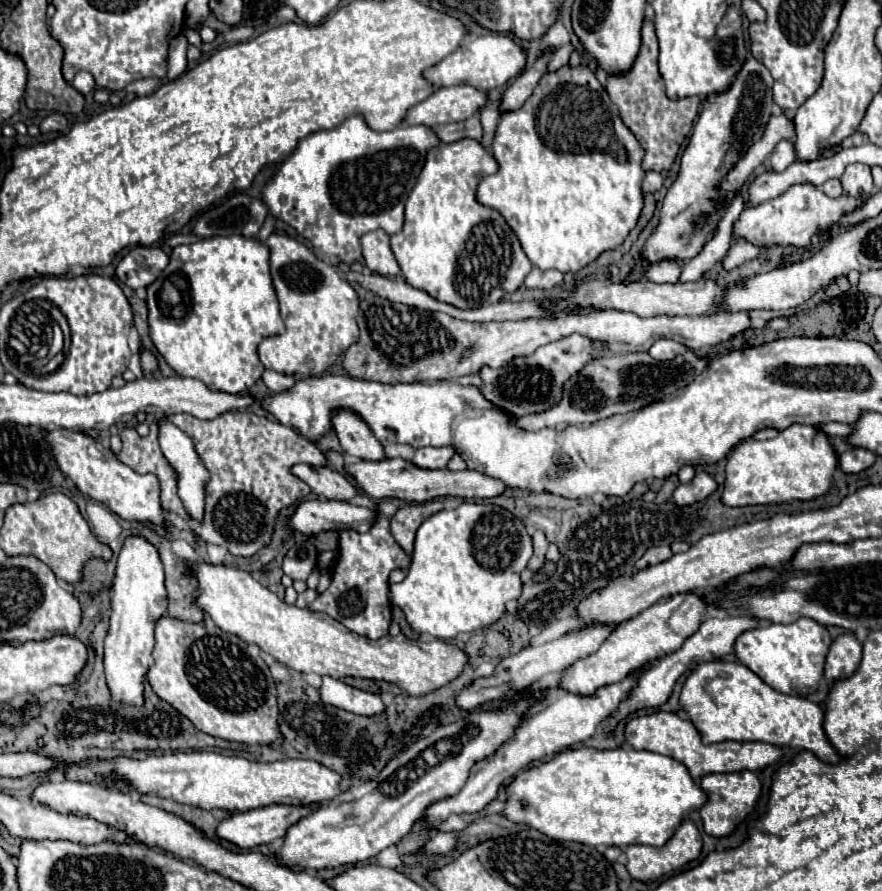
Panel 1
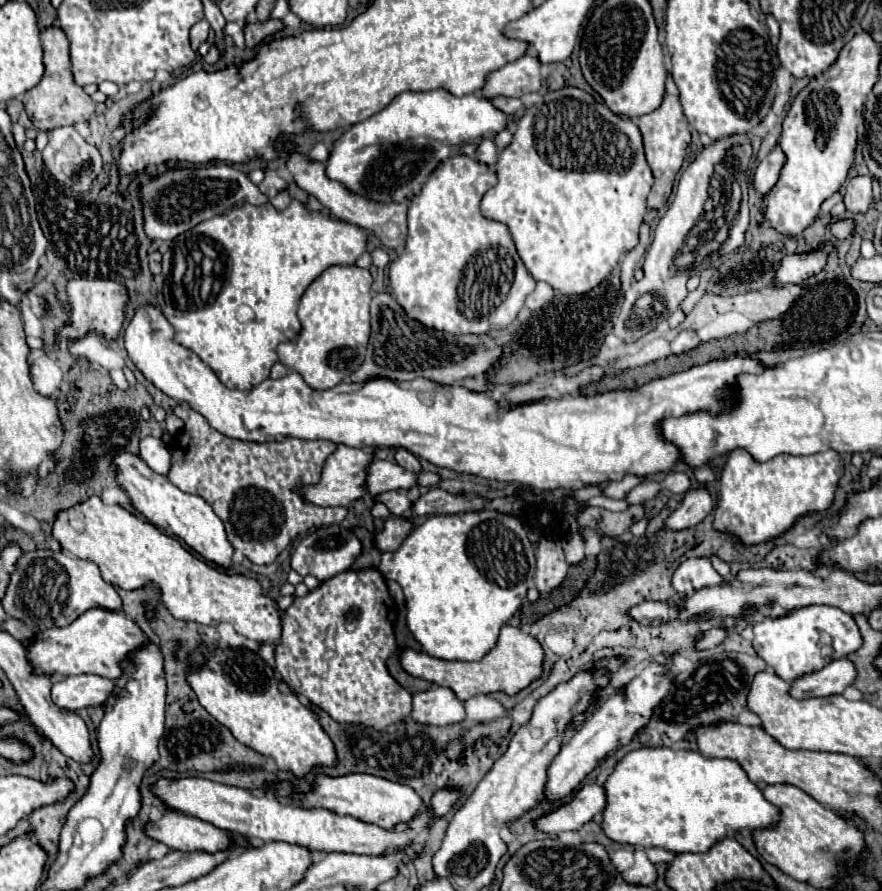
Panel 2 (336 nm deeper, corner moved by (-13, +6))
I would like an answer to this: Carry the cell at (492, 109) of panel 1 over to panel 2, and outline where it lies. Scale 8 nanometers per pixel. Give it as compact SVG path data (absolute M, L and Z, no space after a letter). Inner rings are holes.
M484 139L484 141L478 145L476 159L482 161L482 163L486 163L486 165L496 163L496 159L498 159L498 147L494 145L492 139Z

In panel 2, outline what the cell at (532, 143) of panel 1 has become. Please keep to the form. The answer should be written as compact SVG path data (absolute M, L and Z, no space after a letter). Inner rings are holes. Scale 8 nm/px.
M562 87L558 91L548 91L542 97L542 105L536 107L536 103L524 113L524 117L518 121L516 131L514 131L514 139L512 143L500 151L498 163L496 163L496 175L498 175L498 183L486 191L486 195L482 197L482 215L494 221L500 221L504 225L508 225L512 239L516 243L518 255L524 261L526 269L532 273L532 277L536 281L546 281L548 285L552 285L556 291L564 293L564 295L580 295L590 291L592 287L596 287L600 281L604 281L612 269L620 263L620 255L628 249L632 249L638 243L638 229L644 221L646 215L646 197L648 191L652 187L652 171L644 159L644 149L642 149L642 135L638 125L628 119L622 117L618 113L612 113L602 99L586 93L584 89L578 87Z

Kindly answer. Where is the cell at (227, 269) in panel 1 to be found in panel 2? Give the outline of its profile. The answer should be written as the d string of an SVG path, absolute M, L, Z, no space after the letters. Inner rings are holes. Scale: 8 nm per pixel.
M292 201L284 211L276 211L270 203L264 203L260 207L252 207L246 203L244 207L234 209L228 215L216 215L216 217L196 225L192 231L186 231L184 235L170 241L170 249L162 257L162 273L154 277L156 289L158 289L158 305L162 307L162 313L170 321L170 325L176 329L176 341L180 345L192 349L204 363L208 363L226 387L252 389L252 387L258 387L270 375L272 365L278 361L278 355L276 355L278 341L292 341L300 333L300 321L296 317L296 309L298 309L298 301L300 301L302 293L306 291L306 287L330 265L354 265L354 261L366 249L366 237L368 237L368 233L364 229L344 223L344 221L332 221L320 213L312 213L300 201ZM174 275L182 275L182 279L176 283Z

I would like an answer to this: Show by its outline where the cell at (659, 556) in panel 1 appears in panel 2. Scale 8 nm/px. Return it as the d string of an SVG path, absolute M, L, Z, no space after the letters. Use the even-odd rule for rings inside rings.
M690 557L678 565L678 569L672 575L672 587L678 593L686 593L700 589L700 587L716 587L720 583L726 583L710 565L706 557Z

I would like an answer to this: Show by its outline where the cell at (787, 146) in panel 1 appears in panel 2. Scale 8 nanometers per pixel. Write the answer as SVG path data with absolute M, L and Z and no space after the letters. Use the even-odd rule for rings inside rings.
M776 147L766 159L760 161L756 175L754 175L754 187L758 193L766 195L778 183L778 177L780 177L784 163L786 163L786 155L780 147Z

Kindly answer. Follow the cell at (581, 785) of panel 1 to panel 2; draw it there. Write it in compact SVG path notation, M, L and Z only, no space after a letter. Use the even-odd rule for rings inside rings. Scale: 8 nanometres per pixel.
M640 747L628 751L614 771L602 783L606 807L602 811L602 829L616 843L632 847L660 847L672 853L704 853L716 841L724 839L728 829L764 829L778 821L778 809L768 803L742 767L730 759L704 759L698 751L670 747Z

